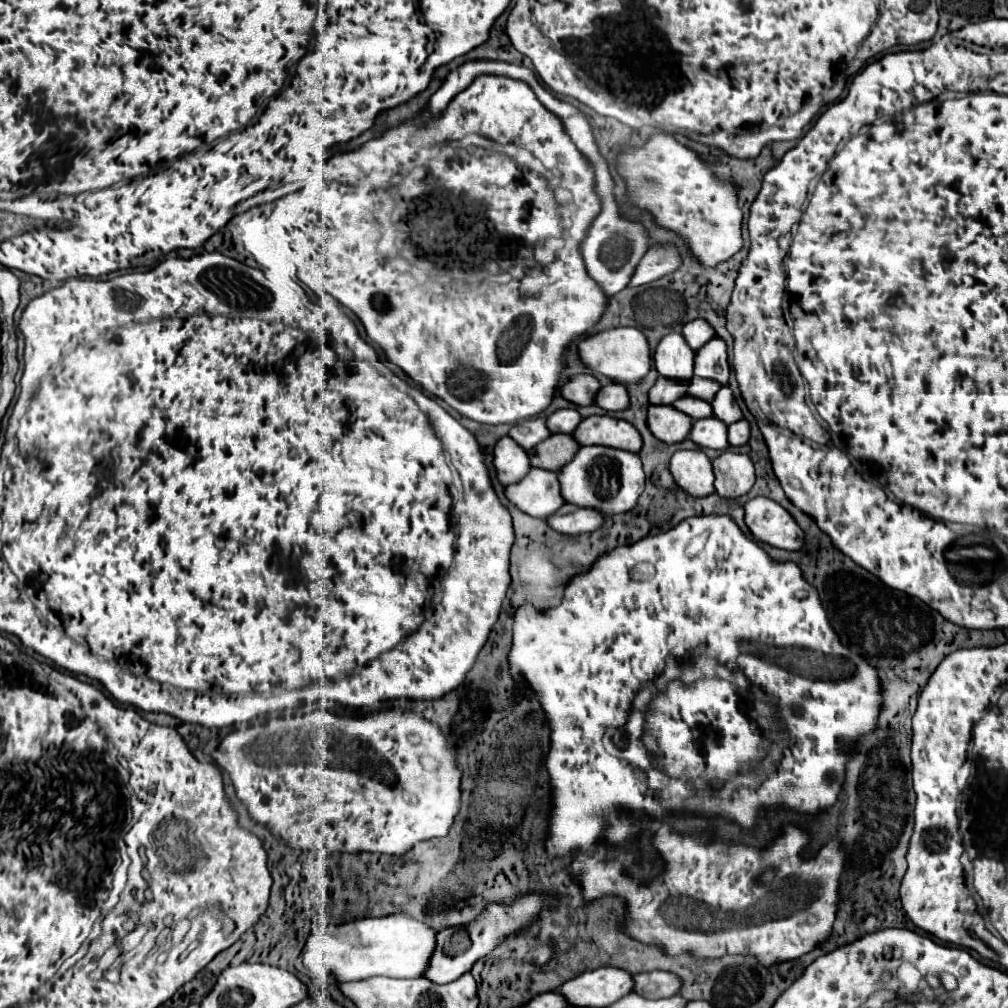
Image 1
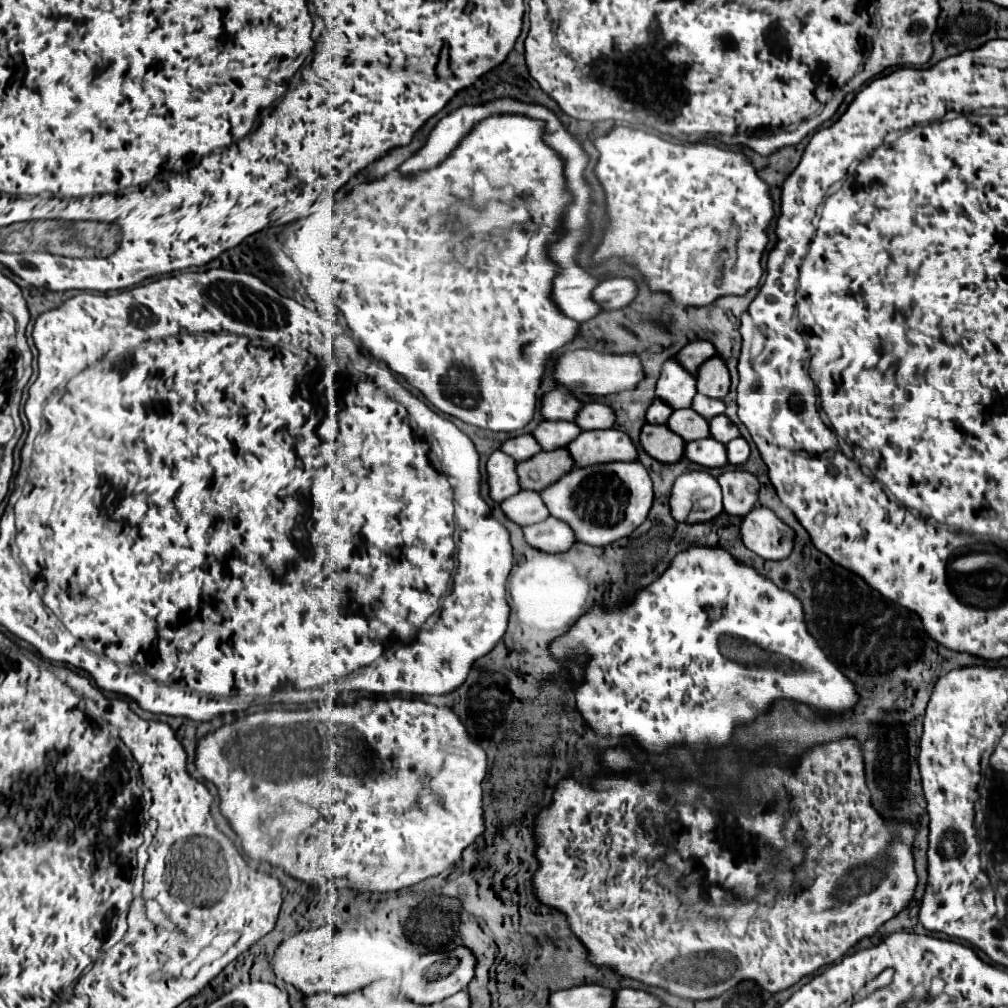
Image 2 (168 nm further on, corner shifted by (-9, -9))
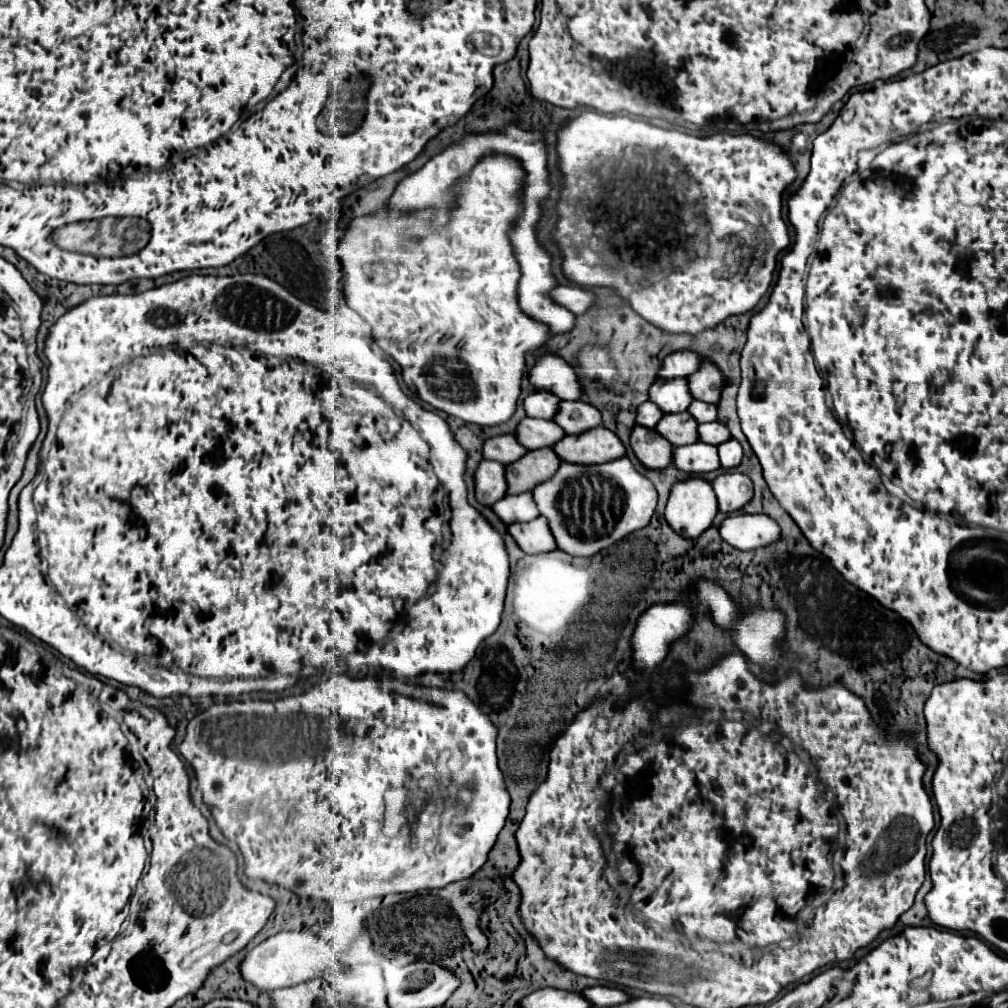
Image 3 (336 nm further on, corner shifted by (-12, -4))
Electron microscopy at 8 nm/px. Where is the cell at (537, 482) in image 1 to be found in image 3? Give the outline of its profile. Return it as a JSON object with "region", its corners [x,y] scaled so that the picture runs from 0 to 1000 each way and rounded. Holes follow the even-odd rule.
{"region":[[[517,489],[517,491],[503,491],[497,497],[493,497],[487,503],[503,521],[513,517],[529,517],[535,513],[533,499],[529,495],[529,489]]]}

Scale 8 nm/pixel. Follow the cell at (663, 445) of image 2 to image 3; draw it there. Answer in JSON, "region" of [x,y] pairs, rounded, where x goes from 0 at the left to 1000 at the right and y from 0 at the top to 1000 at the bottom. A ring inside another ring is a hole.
{"region":[[[630,422],[626,430],[626,445],[644,465],[660,465],[668,459],[668,441],[650,426]]]}

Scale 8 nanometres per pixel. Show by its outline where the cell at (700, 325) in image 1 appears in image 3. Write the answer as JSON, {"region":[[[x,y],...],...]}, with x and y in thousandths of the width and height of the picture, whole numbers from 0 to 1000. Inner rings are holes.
{"region":[[[686,346],[670,348],[670,350],[666,350],[658,356],[658,364],[654,366],[654,374],[656,376],[684,374],[691,368],[693,362],[695,362],[695,352],[693,350],[689,350]]]}

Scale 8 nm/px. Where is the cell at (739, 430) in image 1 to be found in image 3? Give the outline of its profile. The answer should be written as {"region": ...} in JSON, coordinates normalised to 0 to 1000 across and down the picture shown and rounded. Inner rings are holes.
{"region":[[[723,436],[723,438],[715,439],[711,445],[713,445],[713,455],[715,455],[717,465],[727,465],[737,455],[737,443],[731,436]]]}

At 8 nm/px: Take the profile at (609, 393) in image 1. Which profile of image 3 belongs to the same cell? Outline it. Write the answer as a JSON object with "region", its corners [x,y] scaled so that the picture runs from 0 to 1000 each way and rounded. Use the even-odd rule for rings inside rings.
{"region":[[[559,398],[551,414],[563,432],[576,432],[588,424],[598,422],[598,412],[592,404],[580,398]]]}

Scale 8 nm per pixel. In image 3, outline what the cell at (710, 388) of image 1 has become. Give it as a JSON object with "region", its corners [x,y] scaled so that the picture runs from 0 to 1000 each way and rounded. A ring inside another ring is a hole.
{"region":[[[688,398],[682,406],[693,420],[701,420],[701,418],[709,418],[711,416],[711,402],[699,400],[699,398]]]}

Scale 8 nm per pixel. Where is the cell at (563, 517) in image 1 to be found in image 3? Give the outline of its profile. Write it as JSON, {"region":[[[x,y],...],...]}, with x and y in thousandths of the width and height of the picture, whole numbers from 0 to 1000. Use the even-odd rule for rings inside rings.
{"region":[[[533,513],[523,519],[509,519],[505,521],[505,529],[525,551],[553,545],[553,539],[545,525],[545,517],[541,517],[541,513]]]}

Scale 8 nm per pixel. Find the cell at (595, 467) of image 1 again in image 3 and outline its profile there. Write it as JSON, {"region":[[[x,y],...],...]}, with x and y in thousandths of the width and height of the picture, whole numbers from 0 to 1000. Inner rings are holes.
{"region":[[[616,453],[596,461],[559,459],[553,471],[529,485],[529,495],[537,511],[545,515],[553,543],[572,553],[584,553],[616,537],[626,527],[638,525],[650,507],[652,487],[648,479],[628,463],[624,453]]]}

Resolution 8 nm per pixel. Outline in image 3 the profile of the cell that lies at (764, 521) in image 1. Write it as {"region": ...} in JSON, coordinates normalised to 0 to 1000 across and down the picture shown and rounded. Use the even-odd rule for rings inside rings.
{"region":[[[757,509],[723,511],[717,517],[713,529],[723,541],[727,541],[729,545],[735,545],[735,547],[761,543],[775,535],[775,523],[771,521],[771,517]]]}

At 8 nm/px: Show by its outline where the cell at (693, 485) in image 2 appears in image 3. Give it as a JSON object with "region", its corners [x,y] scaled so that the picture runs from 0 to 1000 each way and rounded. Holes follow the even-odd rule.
{"region":[[[695,473],[672,477],[660,505],[660,515],[678,533],[695,531],[713,509],[707,481]]]}

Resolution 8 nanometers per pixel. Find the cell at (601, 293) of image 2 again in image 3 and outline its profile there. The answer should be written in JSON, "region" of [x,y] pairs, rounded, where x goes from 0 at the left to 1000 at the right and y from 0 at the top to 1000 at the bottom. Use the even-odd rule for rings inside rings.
{"region":[[[555,283],[553,287],[549,287],[549,297],[570,313],[578,313],[590,301],[592,293],[586,287],[574,283]]]}

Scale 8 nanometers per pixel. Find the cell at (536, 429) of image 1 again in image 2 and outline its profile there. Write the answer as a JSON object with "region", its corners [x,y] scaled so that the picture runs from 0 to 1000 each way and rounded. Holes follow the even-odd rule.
{"region":[[[520,431],[520,433],[512,433],[512,435],[506,435],[502,437],[496,446],[504,452],[508,452],[512,458],[518,458],[522,454],[528,454],[530,450],[534,450],[534,446],[538,446],[534,442],[534,438],[530,435],[526,435],[526,431]]]}

